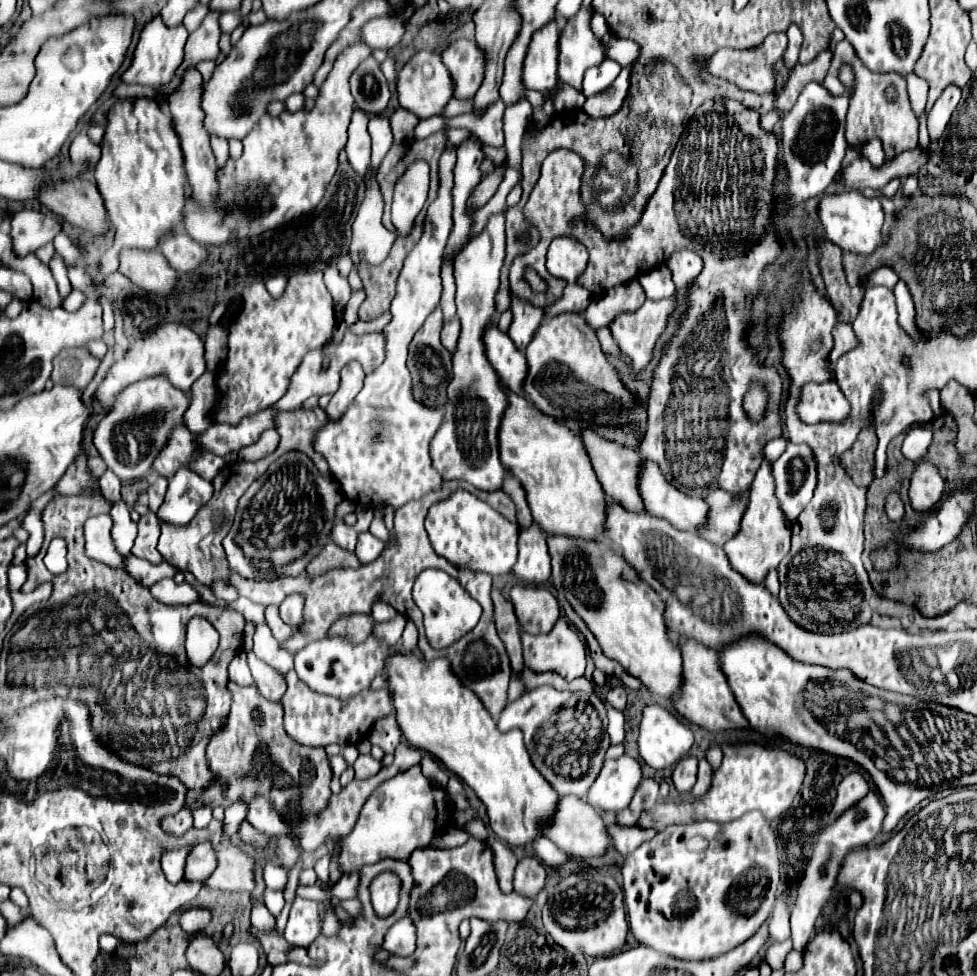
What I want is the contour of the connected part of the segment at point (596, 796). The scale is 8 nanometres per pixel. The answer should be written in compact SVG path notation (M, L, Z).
M631 756L605 760L599 778L587 794L589 804L607 812L627 808L629 802L633 800L633 792L637 792L641 776L641 766Z

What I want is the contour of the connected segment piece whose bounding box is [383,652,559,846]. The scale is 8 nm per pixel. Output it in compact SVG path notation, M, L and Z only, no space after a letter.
M393 652L383 672L387 676L387 686L393 698L395 718L397 718L397 724L401 728L405 742L441 760L451 772L455 772L477 794L477 798L487 808L487 816L489 816L493 832L501 840L521 846L521 810L523 810L523 820L533 820L533 838L529 842L539 838L539 828L553 814L553 808L559 796L551 788L551 784L531 764L529 754L523 744L521 730L511 730L507 734L501 734L495 720L489 716L485 706L481 704L481 700L477 700L477 696L473 696L473 692L469 692L469 688L465 688L457 680L457 676L453 676L453 670L449 668L449 660L445 658L425 660L415 654Z

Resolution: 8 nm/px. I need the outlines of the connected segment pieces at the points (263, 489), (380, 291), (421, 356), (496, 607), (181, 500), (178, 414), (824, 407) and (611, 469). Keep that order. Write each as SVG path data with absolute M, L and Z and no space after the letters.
M293 450L279 456L275 462L271 462L267 472L249 486L249 490L239 500L233 530L223 540L223 548L227 552L231 570L237 572L239 576L253 580L271 580L271 578L301 574L305 566L325 548L325 544L331 542L329 532L333 530L337 518L335 510L341 500L343 492L339 484L329 474L319 472L319 468L309 460L307 454Z
M419 222L413 226L413 232L409 236L397 236L391 254L387 260L379 266L371 266L361 272L361 280L365 284L365 302L359 308L359 318L361 320L371 320L377 318L379 314L387 312L391 306L391 300L395 296L395 280L401 272L403 260L407 252L417 244L417 238L421 236L421 226Z
M435 308L435 312L429 314L425 324L419 328L415 338L409 344L409 360L407 368L413 376L413 398L427 408L445 408L445 388L449 380L453 378L453 362L451 362L451 352L441 346L439 332L441 332L441 308Z
M497 588L491 590L491 600L493 600L493 612L495 612L495 628L507 648L507 654L511 658L513 676L517 678L517 672L521 672L525 664L523 664L523 650L521 650L521 638L519 638L521 630L517 624L515 608L507 598L503 598L503 594Z
M181 468L171 480L165 502L157 510L159 522L165 524L187 524L193 516L212 498L212 483L191 470Z
M165 376L139 380L117 394L113 408L101 418L93 432L93 444L105 464L121 480L143 478L151 470L157 452L165 448L165 440L169 440L173 424L185 424L183 414L189 404L189 396L179 388L173 388Z
M809 382L801 388L795 412L805 424L843 422L849 414L849 402L837 382Z
M583 428L581 430L581 440L585 444L585 450L589 452L589 458L591 458L591 464L593 464L593 470L597 474L597 480L599 484L603 486L605 494L621 504L625 504L627 510L633 510L633 512L641 512L645 510L643 506L643 500L639 496L639 490L637 490L637 474L639 474L639 452L633 450L633 448L627 448L627 446L621 446L617 442L609 442L605 440L597 430L593 428Z

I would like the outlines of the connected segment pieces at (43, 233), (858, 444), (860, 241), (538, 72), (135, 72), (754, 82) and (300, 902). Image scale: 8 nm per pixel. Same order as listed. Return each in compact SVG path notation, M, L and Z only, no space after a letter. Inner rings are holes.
M19 210L11 220L11 238L15 252L25 256L37 248L49 244L53 236L61 232L61 222L51 212L41 210Z
M873 428L859 432L855 444L841 454L841 466L857 486L869 486L873 480L873 454L877 448L877 434Z
M845 190L841 194L825 194L817 206L819 220L825 228L825 238L843 250L855 254L871 254L881 242L883 230L883 210L879 198L867 198L857 190Z
M549 22L533 34L521 70L525 88L547 92L557 84L557 40L559 26L555 22Z
M159 16L153 18L141 32L141 40L139 40L135 54L133 54L133 64L123 74L123 82L125 84L141 84L141 86L165 86L165 84L169 84L175 76L175 70L183 61L187 36L189 36L189 32L183 24L177 28L168 28Z
M769 34L759 48L751 48L751 50L721 48L707 62L707 70L715 76L721 76L721 78L737 84L741 90L749 90L749 92L757 92L757 94L777 92L775 62L781 58L785 48L787 48L787 36L785 34Z
M295 898L287 926L285 940L291 946L309 946L319 934L319 904L305 898Z

